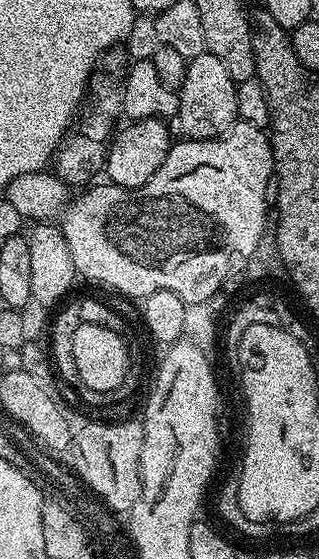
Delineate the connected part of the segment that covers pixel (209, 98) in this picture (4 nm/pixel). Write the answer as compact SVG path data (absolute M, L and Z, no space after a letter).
M206 51L188 60L185 79L177 93L176 117L185 139L211 140L231 131L238 120L236 83L223 61Z

